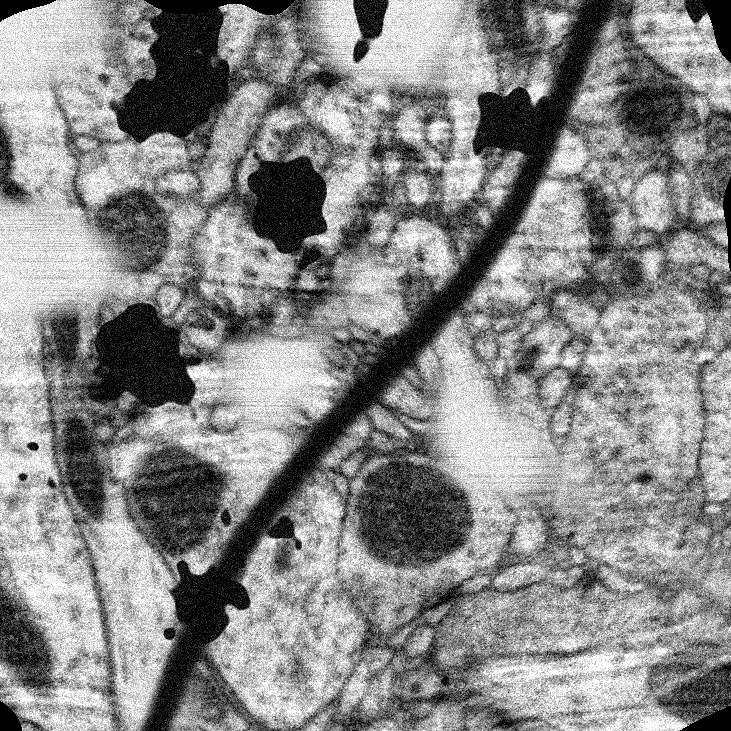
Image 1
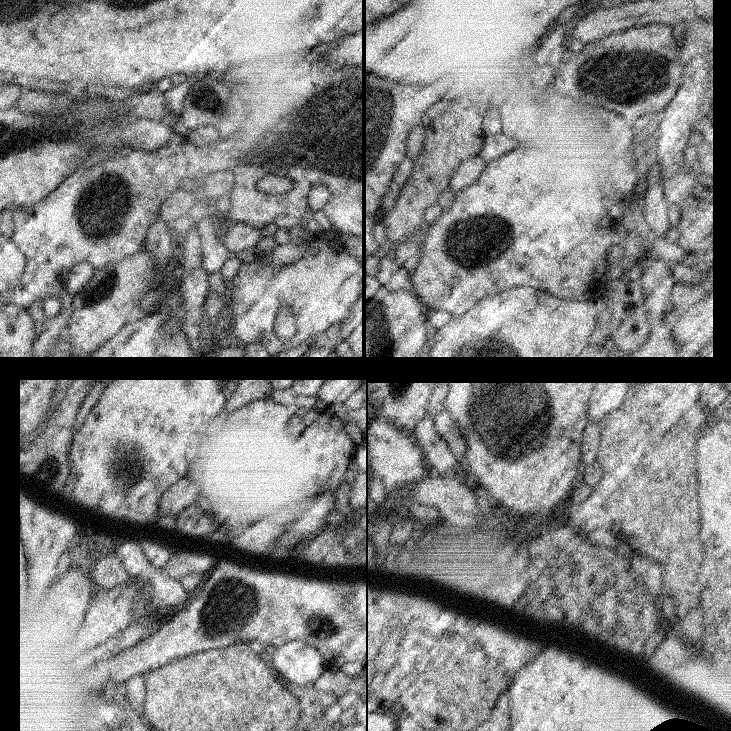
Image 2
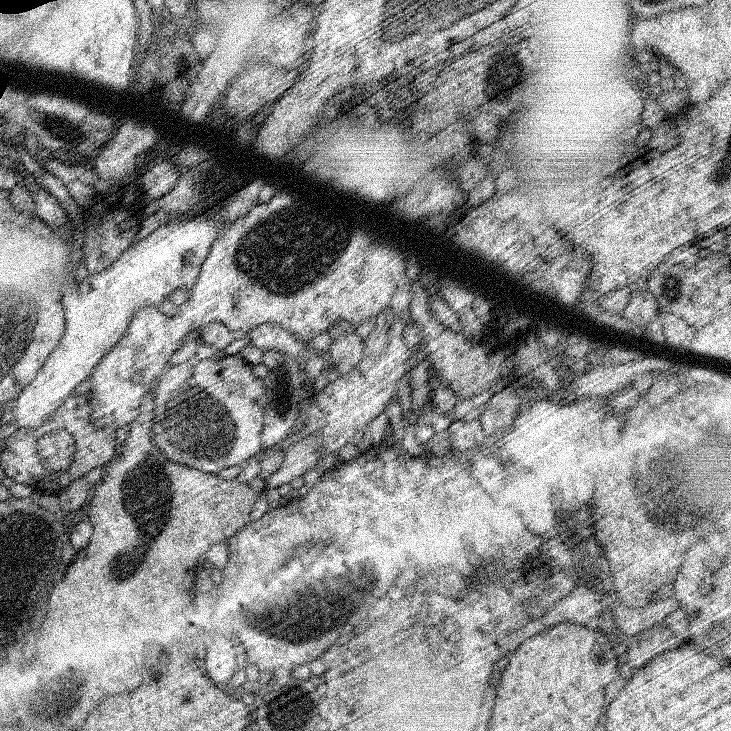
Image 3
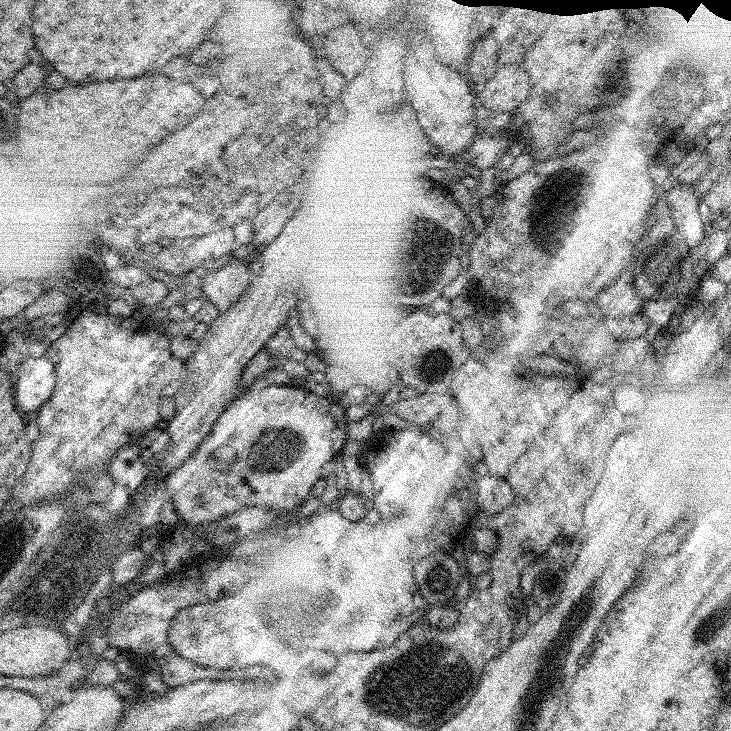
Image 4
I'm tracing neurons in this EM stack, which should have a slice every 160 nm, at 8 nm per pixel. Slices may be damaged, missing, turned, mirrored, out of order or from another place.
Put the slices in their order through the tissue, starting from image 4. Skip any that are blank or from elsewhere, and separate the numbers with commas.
4, 1, 2, 3

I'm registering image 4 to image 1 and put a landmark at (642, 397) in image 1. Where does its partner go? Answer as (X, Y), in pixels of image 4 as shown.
(158, 198)

